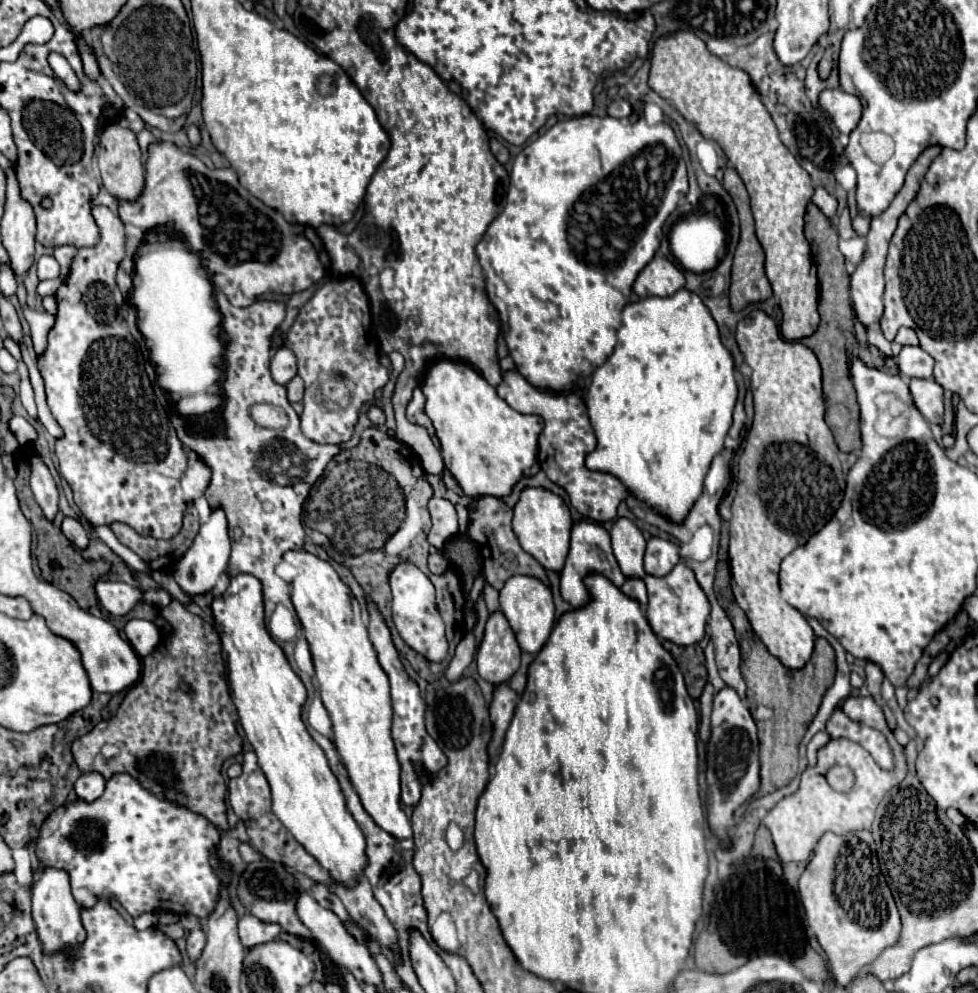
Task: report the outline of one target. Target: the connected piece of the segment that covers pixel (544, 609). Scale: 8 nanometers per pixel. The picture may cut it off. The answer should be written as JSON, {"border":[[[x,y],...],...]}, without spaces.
{"border":[[[524,575],[512,577],[500,591],[500,611],[508,619],[520,649],[536,655],[544,647],[554,625],[554,601],[550,589],[534,577],[524,577]]]}

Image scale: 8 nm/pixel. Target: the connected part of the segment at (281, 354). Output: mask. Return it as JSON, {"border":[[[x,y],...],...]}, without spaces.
{"border":[[[280,347],[270,361],[270,373],[276,383],[286,385],[296,375],[296,355],[290,349]]]}

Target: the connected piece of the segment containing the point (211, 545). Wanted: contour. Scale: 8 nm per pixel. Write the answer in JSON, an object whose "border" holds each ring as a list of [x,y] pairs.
{"border":[[[218,509],[218,511],[212,511],[208,523],[204,523],[200,527],[200,533],[196,535],[192,547],[186,551],[186,555],[178,561],[176,569],[174,569],[174,579],[176,583],[182,587],[184,593],[190,593],[190,595],[202,595],[202,593],[208,593],[218,577],[226,571],[226,565],[228,565],[228,559],[230,559],[230,539],[228,539],[228,523],[226,523],[226,517],[224,513]]]}

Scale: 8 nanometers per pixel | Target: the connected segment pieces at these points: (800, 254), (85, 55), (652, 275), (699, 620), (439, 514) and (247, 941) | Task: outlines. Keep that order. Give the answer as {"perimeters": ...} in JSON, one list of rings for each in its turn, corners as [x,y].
{"perimeters":[[[[678,31],[660,37],[652,47],[650,57],[650,79],[648,85],[652,91],[656,91],[660,97],[668,99],[678,113],[698,127],[702,137],[714,139],[722,151],[726,153],[728,161],[738,171],[740,179],[744,181],[748,195],[750,195],[750,207],[756,221],[756,237],[766,253],[766,277],[772,285],[774,297],[780,303],[782,309],[782,323],[780,331],[786,341],[798,341],[804,337],[810,337],[820,323],[818,317],[818,277],[816,277],[816,265],[813,263],[811,248],[804,237],[804,213],[806,205],[814,193],[810,175],[798,165],[796,157],[788,153],[784,143],[778,137],[778,129],[766,111],[760,95],[750,83],[750,77],[736,67],[730,67],[716,55],[712,55],[704,41],[698,39],[690,31]]],[[[78,45],[78,49],[80,49],[80,55],[82,55],[82,61],[84,61],[84,71],[86,71],[86,75],[90,77],[90,79],[96,79],[98,77],[98,63],[96,63],[96,57],[88,51],[88,47],[86,45]]],[[[654,257],[636,277],[634,293],[638,297],[658,295],[668,297],[684,287],[686,279],[678,267],[674,267],[666,257]]],[[[682,561],[664,577],[644,577],[646,589],[648,589],[648,607],[646,607],[646,617],[660,639],[668,639],[676,645],[694,645],[700,643],[704,637],[704,627],[710,615],[710,603],[700,589],[692,569],[684,565]]],[[[432,497],[428,507],[430,507],[430,515],[432,515],[432,529],[428,535],[428,543],[436,549],[442,549],[444,541],[458,531],[456,509],[450,501],[438,499],[438,497]]],[[[244,915],[238,923],[240,941],[246,949],[252,949],[252,945],[274,941],[280,935],[280,925],[270,925],[258,921],[254,915]]]]}

